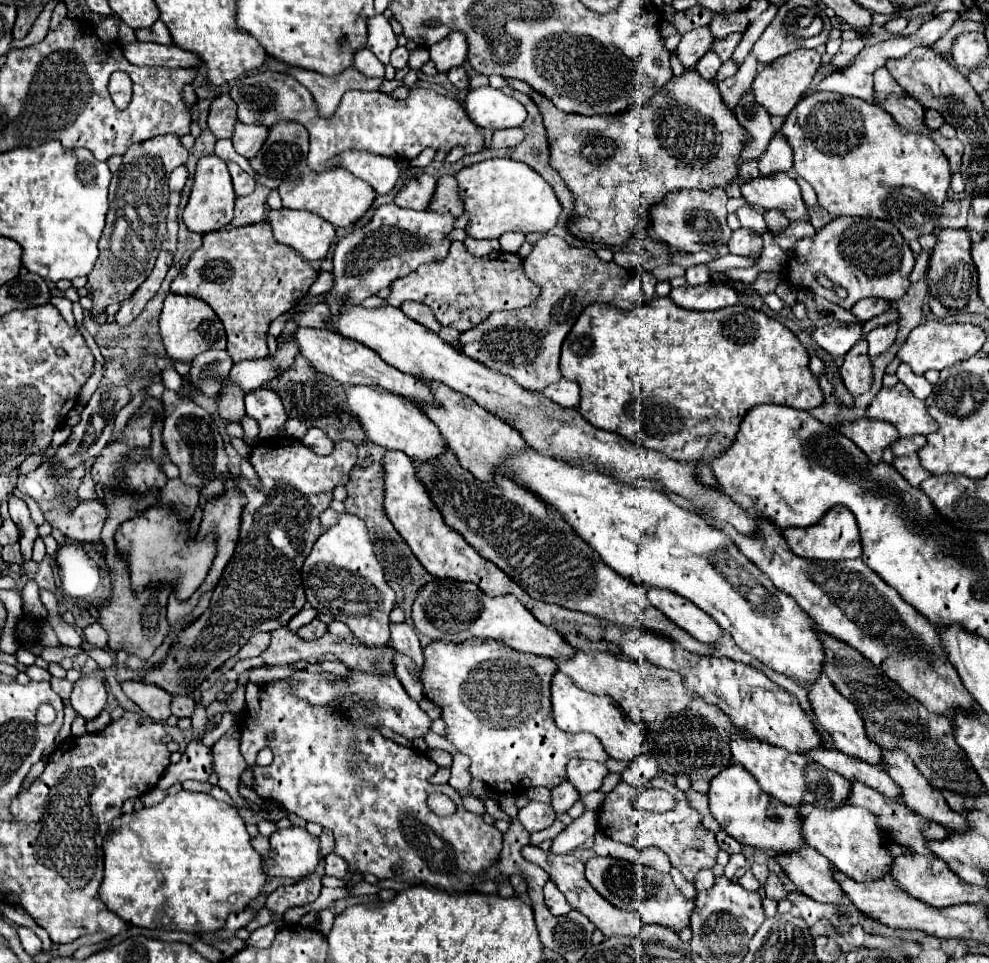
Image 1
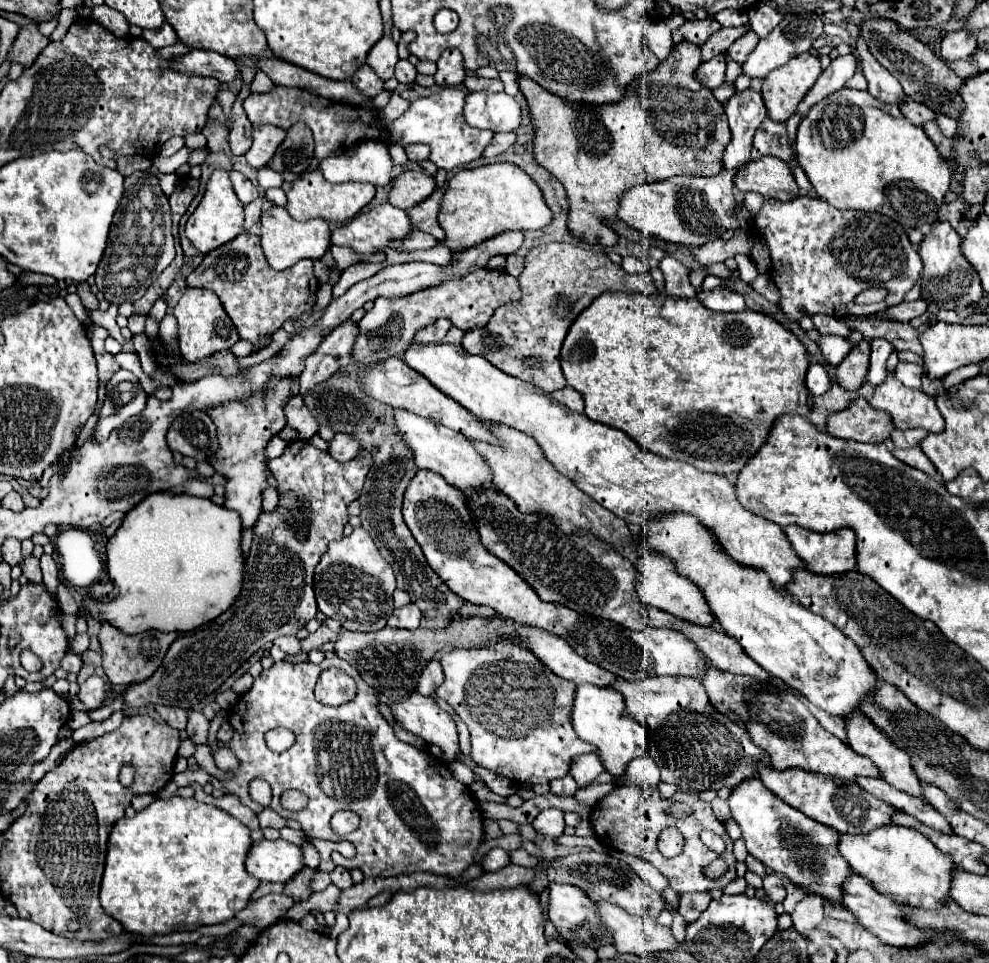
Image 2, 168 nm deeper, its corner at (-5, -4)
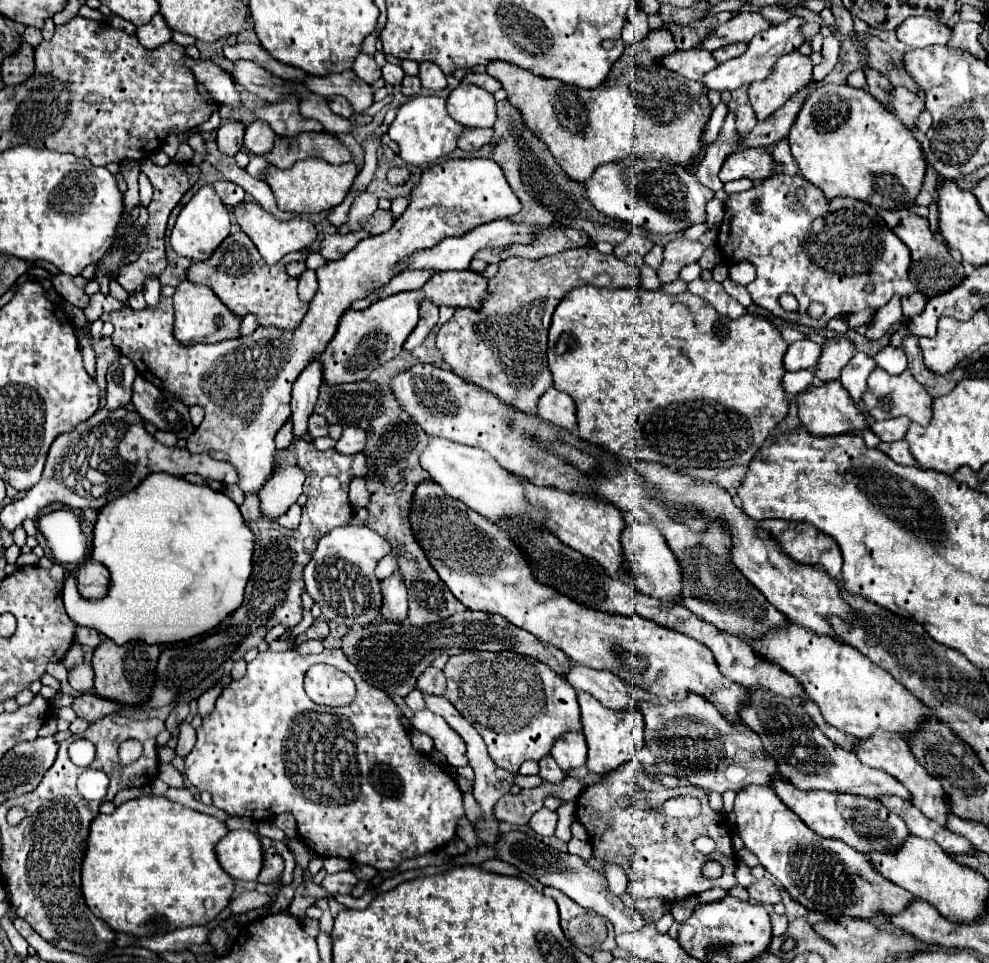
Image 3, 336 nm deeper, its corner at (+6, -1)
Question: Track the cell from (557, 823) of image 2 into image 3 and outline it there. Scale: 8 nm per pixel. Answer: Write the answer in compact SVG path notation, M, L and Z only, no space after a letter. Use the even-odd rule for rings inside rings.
M542 808L542 810L538 810L538 812L530 818L528 826L530 826L536 834L540 834L540 836L552 836L552 834L554 834L554 828L556 828L556 820L558 820L556 812L552 812L552 810L548 810L548 808Z

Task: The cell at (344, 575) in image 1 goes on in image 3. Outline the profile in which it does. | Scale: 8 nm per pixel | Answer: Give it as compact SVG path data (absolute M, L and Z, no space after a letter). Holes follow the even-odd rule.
M366 526L334 528L318 542L318 548L312 554L312 562L308 562L308 566L304 568L306 592L322 608L322 614L328 620L346 624L350 628L372 624L382 604L380 580L374 576L374 568L380 558L390 552L392 546Z

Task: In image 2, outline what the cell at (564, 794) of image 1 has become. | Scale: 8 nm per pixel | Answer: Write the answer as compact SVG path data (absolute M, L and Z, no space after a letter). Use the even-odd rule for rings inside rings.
M565 775L565 777L557 779L557 781L551 781L549 785L551 785L551 793L555 793L559 797L573 797L577 793L577 789L579 789L571 775Z

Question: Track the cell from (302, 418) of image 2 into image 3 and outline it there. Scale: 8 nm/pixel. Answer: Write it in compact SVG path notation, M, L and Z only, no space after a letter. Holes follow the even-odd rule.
M312 414L310 420L308 420L308 434L312 438L320 438L320 436L326 436L328 434L328 422L326 418L318 416L318 414Z

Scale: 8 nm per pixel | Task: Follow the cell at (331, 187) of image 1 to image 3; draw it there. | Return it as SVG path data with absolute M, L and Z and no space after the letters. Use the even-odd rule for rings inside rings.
M308 158L308 160L296 162L292 168L286 168L286 170L280 170L274 166L266 168L264 180L270 184L280 210L296 212L296 214L312 214L312 212L328 212L334 206L338 206L350 192L350 186L356 174L358 170L354 162L334 166L320 158Z

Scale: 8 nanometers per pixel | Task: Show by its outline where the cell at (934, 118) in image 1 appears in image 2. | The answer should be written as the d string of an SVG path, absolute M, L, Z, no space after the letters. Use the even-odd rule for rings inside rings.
M909 101L909 105L905 105L905 109L901 109L901 113L903 113L913 125L923 125L923 123L935 119L935 113L933 113L929 107L925 107L923 103L915 103L915 101Z

